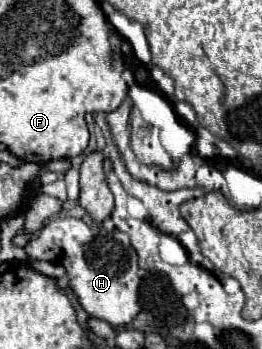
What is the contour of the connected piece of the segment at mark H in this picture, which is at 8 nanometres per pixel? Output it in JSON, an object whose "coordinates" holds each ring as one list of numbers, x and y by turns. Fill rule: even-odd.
{"coordinates":[[59,217,47,221,41,231,25,245,31,259,59,263,65,267,71,291,77,295,81,307,97,319,113,327,127,325,141,311,138,301,137,253,129,237,121,231,105,231,103,225,87,225,77,217]]}

